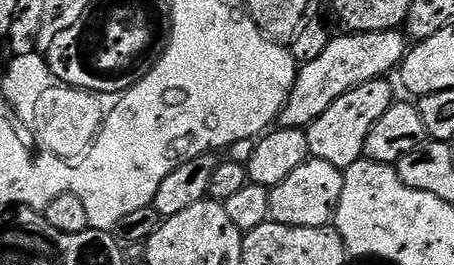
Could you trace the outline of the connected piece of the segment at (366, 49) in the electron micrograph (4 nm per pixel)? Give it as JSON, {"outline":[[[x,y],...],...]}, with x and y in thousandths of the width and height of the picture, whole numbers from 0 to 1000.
{"outline":[[[859,113],[855,121],[762,117],[751,132],[760,136],[736,132],[727,147],[720,189],[711,189],[711,204],[703,204],[703,219],[694,219],[694,234],[676,234],[656,253],[654,291],[641,325],[641,355],[619,408],[617,479],[678,487],[681,472],[694,460],[694,445],[703,445],[703,430],[711,430],[711,415],[720,415],[720,400],[729,400],[729,385],[756,370],[756,355],[764,355],[819,302],[855,291],[859,283],[855,272],[863,257],[868,268],[881,245],[883,223],[892,215],[896,192],[896,140],[883,113]]]}

